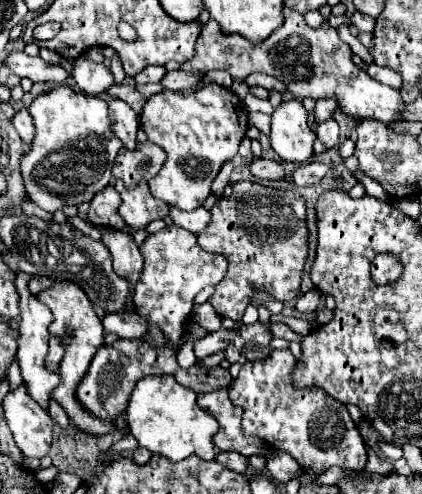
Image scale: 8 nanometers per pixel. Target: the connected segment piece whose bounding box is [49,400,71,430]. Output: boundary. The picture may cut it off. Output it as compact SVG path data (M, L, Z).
M53 400L53 404L49 406L49 414L51 414L51 418L53 418L53 420L63 428L63 430L71 424L71 422L69 422L69 416L65 414L65 410L63 410L55 400Z

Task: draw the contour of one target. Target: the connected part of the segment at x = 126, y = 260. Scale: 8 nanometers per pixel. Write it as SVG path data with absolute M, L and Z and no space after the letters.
M101 228L101 240L113 254L113 268L117 268L121 276L129 276L129 282L135 286L143 268L143 256L133 236L115 228Z

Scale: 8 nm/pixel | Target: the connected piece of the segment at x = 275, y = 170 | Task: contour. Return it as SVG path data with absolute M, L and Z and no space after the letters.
M253 158L249 162L249 170L257 178L267 178L267 180L281 180L285 176L285 170L279 162L269 160L269 158Z

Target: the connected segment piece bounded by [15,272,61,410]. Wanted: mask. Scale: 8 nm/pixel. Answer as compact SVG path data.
M17 272L17 280L15 280L15 286L17 286L17 292L19 292L19 310L21 310L21 322L19 322L19 350L17 350L17 362L19 362L19 368L21 368L21 376L23 376L23 382L27 386L27 394L41 406L47 410L49 402L51 402L51 392L61 384L61 376L59 372L51 372L45 368L45 356L47 356L47 350L49 350L49 324L51 324L51 312L49 308L45 308L45 304L41 304L33 294L29 294L27 290L27 280L29 280L29 274L25 272Z

